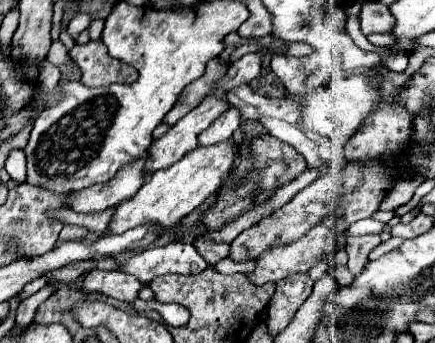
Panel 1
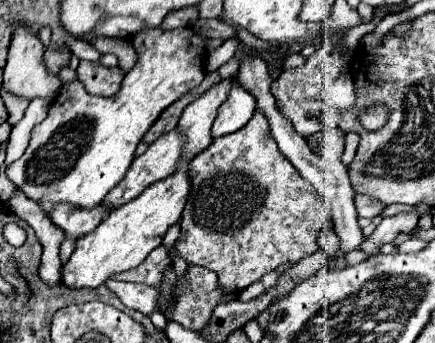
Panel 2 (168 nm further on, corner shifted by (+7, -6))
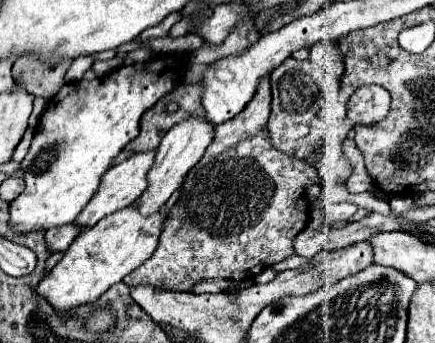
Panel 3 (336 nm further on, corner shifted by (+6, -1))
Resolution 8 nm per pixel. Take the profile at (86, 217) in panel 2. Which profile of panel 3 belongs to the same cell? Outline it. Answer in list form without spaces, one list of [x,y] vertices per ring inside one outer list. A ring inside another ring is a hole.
[[[67,223],[65,227],[53,227],[53,231],[45,233],[47,247],[51,249],[51,253],[65,251],[79,233],[81,233],[81,227],[77,227],[75,223]]]

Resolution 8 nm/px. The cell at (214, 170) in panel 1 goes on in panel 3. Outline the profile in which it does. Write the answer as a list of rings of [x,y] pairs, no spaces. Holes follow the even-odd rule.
[[[137,203],[115,211],[113,215],[107,215],[107,219],[95,227],[81,231],[81,235],[65,251],[63,259],[39,283],[37,293],[43,295],[59,313],[67,313],[77,305],[97,301],[101,293],[105,293],[111,285],[119,283],[127,273],[149,259],[149,255],[157,249],[163,221],[163,211],[141,215]]]

